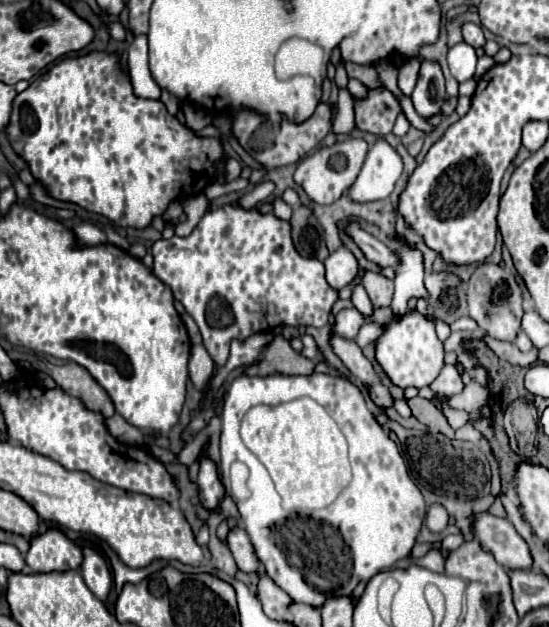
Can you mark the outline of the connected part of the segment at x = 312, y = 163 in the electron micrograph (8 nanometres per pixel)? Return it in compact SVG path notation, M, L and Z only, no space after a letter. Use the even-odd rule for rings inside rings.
M348 138L330 148L320 148L298 164L298 168L294 172L294 180L306 190L306 194L316 204L332 204L352 186L352 182L356 180L362 164L366 160L366 154L368 154L368 144L360 138Z

